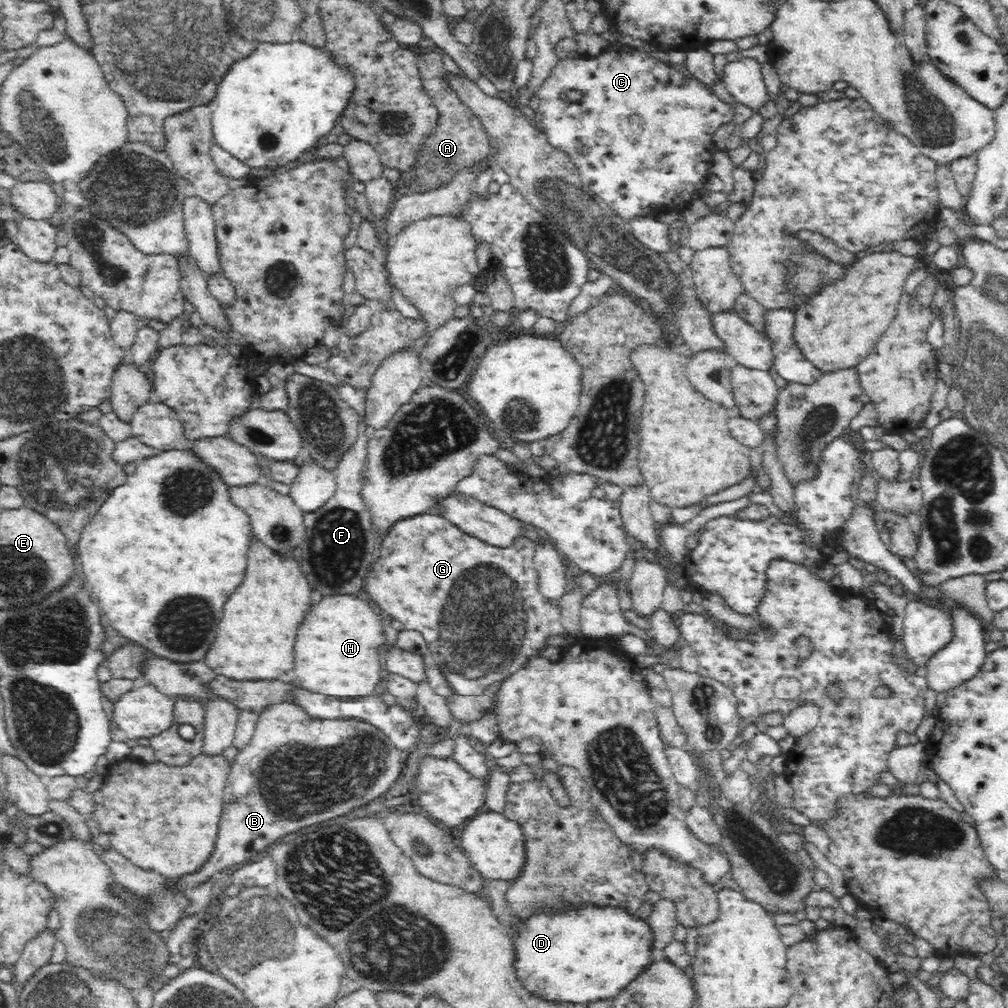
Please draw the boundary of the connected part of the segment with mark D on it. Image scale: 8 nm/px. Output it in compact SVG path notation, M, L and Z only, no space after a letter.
M584 906L582 911L561 913L566 914L566 916L550 916L540 915L537 913L532 919L529 919L526 923L518 922L514 925L514 929L518 934L517 938L514 938L516 945L516 955L518 955L517 969L519 970L519 978L521 978L522 983L536 995L544 995L546 999L550 1001L560 1001L564 1002L574 1002L578 1004L586 1004L587 1002L592 1002L595 1000L606 1000L616 996L620 991L625 990L630 983L636 981L642 974L659 958L659 953L655 952L655 933L653 932L653 926L647 922L646 919L642 917L635 916L634 913L630 913L629 910L623 908L622 906L614 907L592 907Z

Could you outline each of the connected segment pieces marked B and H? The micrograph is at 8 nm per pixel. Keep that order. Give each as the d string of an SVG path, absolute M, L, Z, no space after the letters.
M288 701L269 705L259 712L249 743L238 752L231 764L225 803L210 856L193 873L167 877L165 888L171 894L184 894L220 875L226 868L254 858L282 836L295 834L301 828L342 816L346 810L378 800L400 775L400 750L392 746L384 732L373 724L358 719L314 719L301 707Z
M350 594L322 597L322 602L306 614L295 636L294 672L298 676L299 685L312 692L340 699L357 699L358 696L374 694L376 684L383 677L380 672L380 654L376 652L376 646L380 648L382 644L386 644L384 640L378 611L369 600Z

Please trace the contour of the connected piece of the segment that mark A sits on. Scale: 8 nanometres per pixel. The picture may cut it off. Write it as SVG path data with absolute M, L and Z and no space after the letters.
M429 50L427 53L417 56L417 65L421 81L423 82L423 88L427 95L431 97L431 102L437 107L437 111L439 112L432 132L422 139L422 142L417 148L414 162L407 170L407 176L410 178L408 180L408 188L413 193L424 194L424 192L432 192L432 190L438 190L438 188L450 184L460 174L460 170L464 170L464 168L474 168L474 166L491 164L492 156L490 153L492 148L488 144L487 132L480 124L479 118L462 103L462 100L457 95L457 91L451 86L450 81L448 81L451 72L446 70L446 66L442 63L442 55L438 51Z

